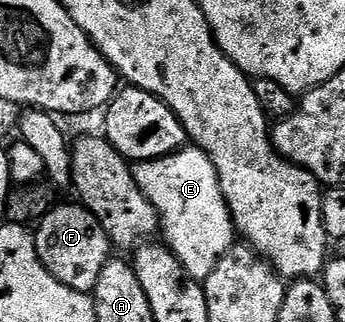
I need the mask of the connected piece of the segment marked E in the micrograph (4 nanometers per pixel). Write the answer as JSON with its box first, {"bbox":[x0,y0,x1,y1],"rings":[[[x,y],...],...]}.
{"bbox":[131,146,234,282],"rings":[[[185,146],[157,160],[133,163],[131,169],[138,190],[142,190],[160,216],[160,228],[167,247],[171,248],[178,262],[182,262],[188,277],[197,282],[210,278],[214,266],[218,266],[234,243],[232,215],[222,198],[214,162],[210,162],[200,148]]]}

